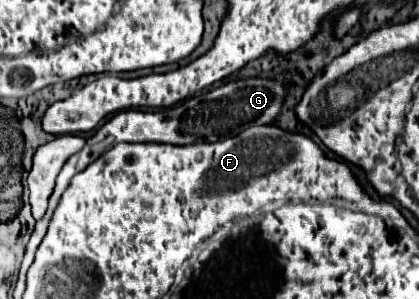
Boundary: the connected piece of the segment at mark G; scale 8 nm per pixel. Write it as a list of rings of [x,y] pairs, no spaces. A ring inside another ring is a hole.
[[[249,78],[249,80],[237,80],[237,82],[227,82],[219,88],[213,88],[209,92],[203,92],[199,96],[193,96],[185,102],[179,102],[173,108],[167,110],[157,110],[155,114],[147,112],[137,112],[137,110],[123,110],[119,114],[115,114],[111,120],[107,120],[83,146],[83,150],[79,150],[77,154],[73,154],[65,166],[61,168],[57,182],[55,182],[55,190],[49,198],[49,208],[45,212],[45,216],[35,224],[35,230],[27,242],[25,254],[35,254],[37,246],[41,244],[45,232],[47,232],[47,224],[53,216],[53,210],[63,194],[63,190],[69,186],[69,180],[85,170],[91,162],[95,162],[101,154],[105,154],[107,150],[111,150],[121,138],[135,144],[135,142],[163,142],[163,144],[175,144],[175,146],[185,146],[185,144],[195,144],[195,142],[217,142],[217,140],[227,140],[237,136],[239,132],[243,132],[249,126],[259,126],[259,124],[269,124],[273,122],[273,118],[277,118],[283,98],[285,98],[285,88],[281,82],[269,80],[269,78]]]

